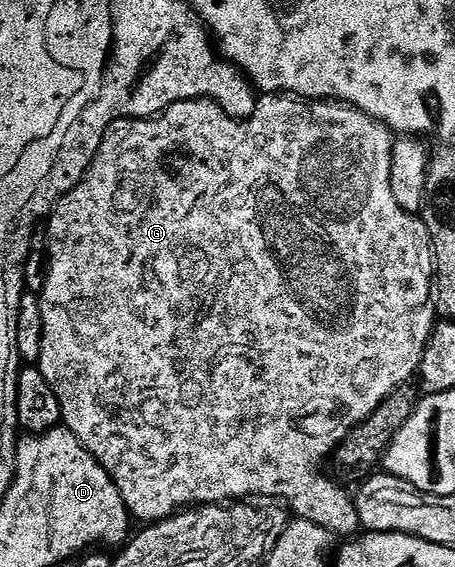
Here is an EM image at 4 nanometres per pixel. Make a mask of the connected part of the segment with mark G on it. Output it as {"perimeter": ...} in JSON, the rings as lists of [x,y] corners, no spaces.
{"perimeter":[[[268,93],[268,94],[265,94],[265,95],[262,95],[262,96],[259,96],[259,97],[258,97],[258,106],[257,106],[257,107],[256,107],[256,111],[255,111],[255,112],[254,112],[254,114],[252,114],[252,116],[251,116],[251,117],[249,117],[249,119],[248,119],[248,120],[247,120],[247,121],[236,121],[236,120],[234,120],[234,118],[232,118],[232,117],[229,117],[229,116],[228,116],[228,114],[226,114],[226,112],[225,112],[225,111],[223,111],[223,109],[222,109],[222,108],[220,108],[220,107],[219,107],[219,106],[218,106],[218,105],[217,105],[217,103],[216,103],[216,102],[214,102],[214,101],[211,101],[211,100],[209,100],[209,99],[199,99],[199,100],[196,100],[196,101],[177,101],[177,102],[176,102],[176,103],[172,103],[172,107],[168,107],[168,108],[167,108],[167,109],[165,109],[165,110],[164,110],[164,111],[163,111],[163,112],[162,112],[162,113],[160,113],[160,114],[158,114],[158,116],[156,116],[156,117],[139,117],[139,118],[137,118],[137,119],[135,119],[135,118],[132,118],[132,117],[124,117],[124,118],[122,118],[122,120],[121,120],[121,121],[113,121],[113,122],[112,122],[112,124],[110,124],[110,126],[109,126],[109,127],[108,127],[108,128],[106,128],[106,133],[105,133],[105,134],[104,134],[104,135],[103,135],[103,136],[102,136],[102,142],[101,142],[101,143],[100,143],[100,147],[99,147],[99,148],[98,148],[98,150],[97,150],[97,151],[96,151],[96,155],[95,155],[95,156],[94,156],[94,158],[93,158],[93,159],[92,159],[92,163],[91,163],[91,164],[90,164],[90,166],[89,166],[89,167],[88,167],[88,171],[87,171],[87,172],[86,172],[86,173],[85,173],[85,175],[84,175],[84,176],[82,176],[82,182],[80,182],[80,184],[78,184],[78,185],[77,185],[77,187],[75,187],[75,189],[73,189],[73,190],[72,190],[72,191],[71,191],[71,193],[66,193],[66,194],[65,194],[65,195],[63,195],[63,197],[60,197],[60,198],[59,198],[59,199],[58,199],[58,203],[57,203],[57,205],[55,205],[55,207],[54,207],[54,211],[53,211],[53,213],[51,213],[51,214],[50,214],[50,216],[49,216],[49,218],[48,218],[48,224],[50,224],[50,226],[48,226],[48,227],[47,227],[47,229],[46,229],[46,234],[44,234],[44,240],[45,240],[45,242],[46,242],[46,244],[47,244],[47,246],[48,246],[48,256],[49,256],[49,259],[50,259],[50,266],[49,266],[49,267],[48,267],[48,279],[47,279],[47,280],[46,280],[46,282],[45,282],[45,283],[44,283],[44,287],[43,287],[43,288],[42,288],[42,291],[41,291],[41,294],[40,294],[40,296],[39,296],[39,298],[38,298],[38,302],[39,302],[39,303],[40,303],[40,315],[41,315],[41,316],[42,316],[42,318],[43,318],[43,319],[44,319],[44,335],[43,335],[43,336],[42,336],[42,346],[41,346],[41,347],[40,347],[40,359],[39,359],[39,360],[38,360],[38,361],[37,361],[37,362],[36,362],[36,368],[38,368],[38,370],[40,370],[40,371],[41,371],[41,372],[42,372],[42,374],[43,374],[43,375],[44,375],[44,379],[48,379],[48,383],[49,383],[49,385],[51,385],[51,386],[52,386],[52,391],[56,391],[56,399],[60,399],[60,411],[61,411],[61,412],[62,412],[62,425],[63,425],[63,426],[65,426],[65,428],[67,428],[67,429],[70,429],[70,430],[71,430],[71,431],[72,431],[72,435],[76,435],[76,439],[80,439],[80,443],[81,443],[81,444],[82,444],[82,445],[83,445],[83,447],[84,447],[84,448],[85,448],[85,449],[86,449],[86,450],[87,450],[87,451],[88,451],[88,452],[90,452],[90,453],[91,453],[91,454],[92,454],[92,456],[94,456],[94,458],[95,458],[95,459],[97,459],[97,461],[99,461],[99,463],[101,463],[101,465],[102,465],[102,466],[103,466],[103,467],[104,467],[104,471],[108,471],[108,475],[109,475],[109,476],[110,476],[110,478],[112,478],[112,479],[113,479],[113,480],[114,480],[114,482],[115,482],[115,483],[116,483],[116,487],[117,487],[117,488],[118,488],[118,490],[119,490],[119,491],[120,491],[120,495],[121,495],[121,496],[122,496],[122,498],[123,498],[123,499],[124,499],[124,503],[125,503],[125,504],[126,504],[126,508],[127,508],[127,509],[129,509],[129,510],[130,510],[130,515],[131,515],[131,518],[134,518],[134,519],[137,519],[137,520],[138,520],[138,517],[139,517],[139,519],[140,519],[140,520],[142,520],[142,523],[153,523],[153,522],[155,522],[155,521],[162,521],[162,520],[163,520],[163,519],[165,519],[165,518],[166,518],[166,517],[172,517],[172,516],[174,516],[174,514],[175,514],[175,513],[177,513],[177,512],[179,512],[179,511],[182,511],[182,510],[185,510],[185,509],[186,509],[186,508],[187,508],[187,507],[194,507],[194,506],[199,506],[199,505],[213,505],[213,504],[215,504],[215,503],[233,503],[233,502],[235,502],[235,501],[237,501],[237,500],[239,500],[239,499],[254,499],[254,498],[257,498],[257,496],[256,496],[256,495],[257,495],[257,493],[259,493],[259,495],[260,495],[260,496],[259,496],[259,498],[262,498],[262,499],[273,499],[273,500],[274,500],[274,501],[275,501],[275,502],[278,502],[278,503],[284,503],[284,505],[285,505],[285,508],[286,508],[286,509],[287,509],[287,510],[289,510],[289,512],[290,512],[290,513],[291,513],[291,514],[293,514],[293,516],[294,516],[294,517],[295,517],[295,518],[298,518],[298,519],[301,519],[301,520],[304,520],[304,521],[311,521],[311,522],[312,522],[312,523],[316,523],[316,524],[317,524],[317,525],[319,525],[319,526],[320,526],[320,527],[324,527],[324,528],[325,528],[325,529],[326,529],[326,530],[328,530],[328,531],[329,531],[329,533],[331,533],[331,534],[332,534],[332,535],[337,535],[337,536],[338,536],[338,533],[339,533],[339,535],[340,535],[340,536],[342,536],[342,539],[350,539],[350,538],[353,538],[353,537],[354,537],[354,536],[355,536],[355,534],[357,534],[357,533],[358,533],[358,532],[359,532],[359,529],[360,529],[360,526],[359,526],[359,523],[358,523],[358,507],[357,507],[357,504],[356,504],[356,501],[355,501],[355,498],[354,498],[354,497],[353,497],[353,496],[351,496],[351,494],[350,494],[350,497],[349,497],[349,495],[348,495],[348,494],[346,494],[346,493],[345,493],[345,491],[344,491],[344,490],[342,490],[342,489],[345,489],[345,488],[343,488],[343,486],[342,486],[342,485],[341,485],[341,484],[339,484],[339,482],[338,482],[338,481],[337,481],[337,480],[335,480],[335,478],[334,478],[334,477],[333,477],[333,476],[330,476],[330,475],[327,475],[327,477],[325,477],[325,475],[324,475],[324,474],[322,474],[322,464],[324,464],[324,463],[325,463],[325,461],[326,461],[326,464],[327,464],[327,461],[328,461],[328,458],[329,458],[329,457],[330,457],[330,456],[331,456],[331,454],[333,454],[333,452],[334,452],[334,450],[335,450],[335,449],[337,449],[337,448],[338,448],[338,444],[340,444],[340,443],[341,443],[341,442],[342,442],[342,440],[344,440],[344,439],[345,439],[345,438],[346,438],[346,436],[347,436],[347,435],[349,435],[349,434],[350,434],[350,433],[351,433],[351,432],[352,432],[352,430],[353,430],[353,429],[354,429],[354,428],[355,428],[355,427],[357,427],[357,426],[358,426],[358,424],[360,424],[360,423],[361,423],[361,422],[362,422],[362,421],[366,421],[366,420],[367,420],[367,419],[368,419],[368,415],[372,415],[372,411],[376,411],[376,407],[380,407],[380,403],[381,403],[381,402],[382,402],[382,401],[383,401],[383,399],[384,399],[384,398],[386,398],[386,397],[387,397],[387,395],[389,395],[389,394],[390,394],[390,393],[391,393],[391,392],[392,392],[392,391],[396,391],[396,390],[397,390],[397,389],[399,389],[399,388],[400,388],[400,387],[401,387],[401,385],[404,385],[404,384],[407,384],[407,382],[409,382],[409,381],[410,381],[410,380],[411,380],[411,378],[413,378],[413,377],[414,377],[414,376],[415,376],[415,374],[417,374],[417,372],[418,372],[418,368],[419,368],[419,367],[420,367],[420,363],[421,363],[421,362],[422,362],[422,355],[423,355],[423,353],[424,353],[424,347],[425,347],[425,346],[426,346],[426,343],[427,343],[427,341],[428,341],[428,339],[429,339],[429,338],[430,338],[430,333],[431,333],[431,331],[433,331],[433,329],[434,329],[434,327],[435,327],[435,324],[436,324],[436,314],[435,314],[435,311],[434,311],[434,307],[433,307],[433,304],[432,304],[432,282],[433,282],[433,279],[434,279],[434,250],[433,250],[433,248],[432,248],[432,246],[431,246],[431,244],[430,244],[430,232],[429,232],[429,231],[428,231],[428,227],[427,227],[427,226],[426,226],[426,224],[425,224],[425,223],[423,223],[423,221],[422,221],[422,218],[421,218],[421,216],[418,216],[418,215],[415,215],[415,214],[412,214],[412,213],[409,213],[409,212],[408,212],[408,211],[404,211],[404,207],[400,207],[400,203],[396,203],[396,198],[394,198],[394,196],[393,196],[393,195],[392,195],[392,179],[391,179],[391,178],[390,178],[390,175],[391,175],[391,173],[392,173],[392,147],[393,147],[393,145],[394,145],[394,144],[393,144],[393,142],[392,142],[392,133],[391,133],[391,130],[389,130],[389,129],[387,129],[387,128],[386,128],[386,126],[385,126],[385,125],[383,125],[383,124],[382,124],[382,122],[381,122],[381,121],[377,121],[377,120],[376,120],[376,118],[374,118],[374,117],[370,117],[370,116],[368,116],[368,115],[367,115],[367,113],[362,113],[362,112],[360,112],[360,111],[359,111],[359,109],[356,109],[356,108],[354,108],[354,106],[353,106],[353,105],[347,105],[347,104],[345,104],[345,103],[339,103],[339,102],[338,102],[338,101],[337,101],[337,100],[334,100],[334,99],[307,99],[307,98],[304,98],[304,97],[296,97],[296,96],[294,96],[294,94],[293,94],[293,93]]]}

